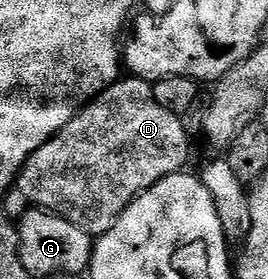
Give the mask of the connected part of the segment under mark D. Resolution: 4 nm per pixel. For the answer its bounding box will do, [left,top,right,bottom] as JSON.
[18,76,188,236]

